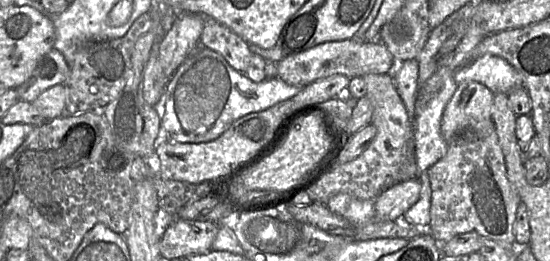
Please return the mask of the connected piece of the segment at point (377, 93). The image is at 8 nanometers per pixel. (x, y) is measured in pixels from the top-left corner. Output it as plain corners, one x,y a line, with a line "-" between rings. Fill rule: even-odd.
366,74
363,79
367,89
365,96
373,107
371,124
376,128
376,135
361,155
346,164
335,166
307,191
313,202
327,205
329,199
338,193
375,200
397,183
419,179
414,155
413,122
406,112
394,80
388,74

